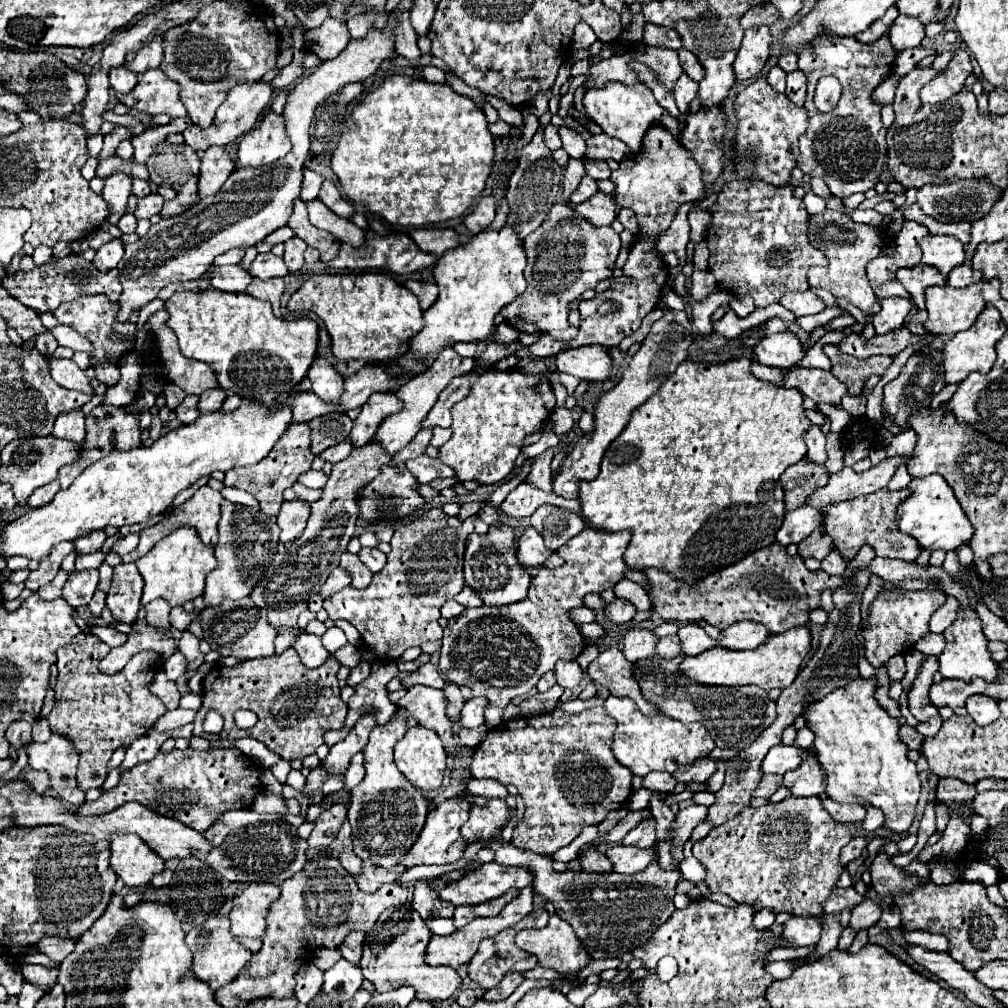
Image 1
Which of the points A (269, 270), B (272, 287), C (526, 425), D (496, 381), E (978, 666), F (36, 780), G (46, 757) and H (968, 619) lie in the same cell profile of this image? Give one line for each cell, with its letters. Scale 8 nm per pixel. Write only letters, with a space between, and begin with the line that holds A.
A
B
C D
E H
F
G

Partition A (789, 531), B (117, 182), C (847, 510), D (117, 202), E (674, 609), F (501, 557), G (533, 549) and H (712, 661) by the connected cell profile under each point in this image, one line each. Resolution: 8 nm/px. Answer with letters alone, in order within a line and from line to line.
A
B D
C
E
F
G
H

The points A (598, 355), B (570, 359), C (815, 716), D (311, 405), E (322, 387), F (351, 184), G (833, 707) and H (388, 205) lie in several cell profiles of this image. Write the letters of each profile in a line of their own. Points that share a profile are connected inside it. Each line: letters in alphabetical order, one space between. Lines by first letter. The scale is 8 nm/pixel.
A B
C G
D
E
F H

